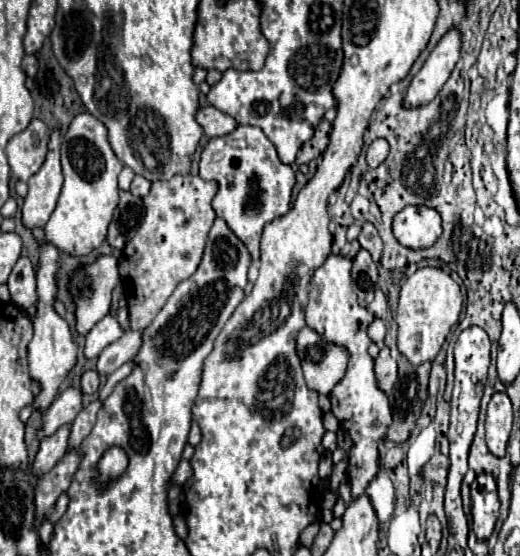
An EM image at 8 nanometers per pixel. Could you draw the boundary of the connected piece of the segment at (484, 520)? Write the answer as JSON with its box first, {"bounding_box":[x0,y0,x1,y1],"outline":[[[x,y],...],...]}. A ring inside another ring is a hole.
{"bounding_box":[471,472,499,540],"outline":[[[483,472],[481,476],[477,476],[477,482],[471,484],[471,516],[473,516],[473,530],[479,540],[491,536],[497,512],[499,512],[499,498],[495,478],[493,474]]]}

